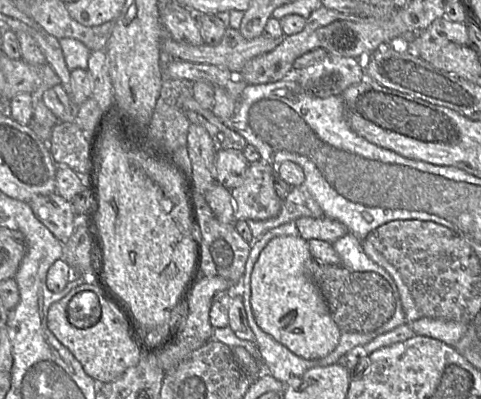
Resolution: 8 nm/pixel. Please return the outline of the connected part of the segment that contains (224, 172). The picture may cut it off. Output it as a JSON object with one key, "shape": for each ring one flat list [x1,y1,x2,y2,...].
{"shape":[[228,149,217,150,215,157,215,171,217,183,229,190,241,185,249,162,243,151]]}

